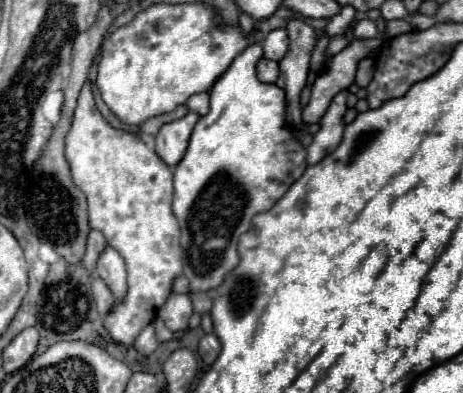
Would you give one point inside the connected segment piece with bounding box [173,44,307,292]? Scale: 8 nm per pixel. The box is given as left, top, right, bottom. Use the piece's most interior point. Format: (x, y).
(242, 156)

